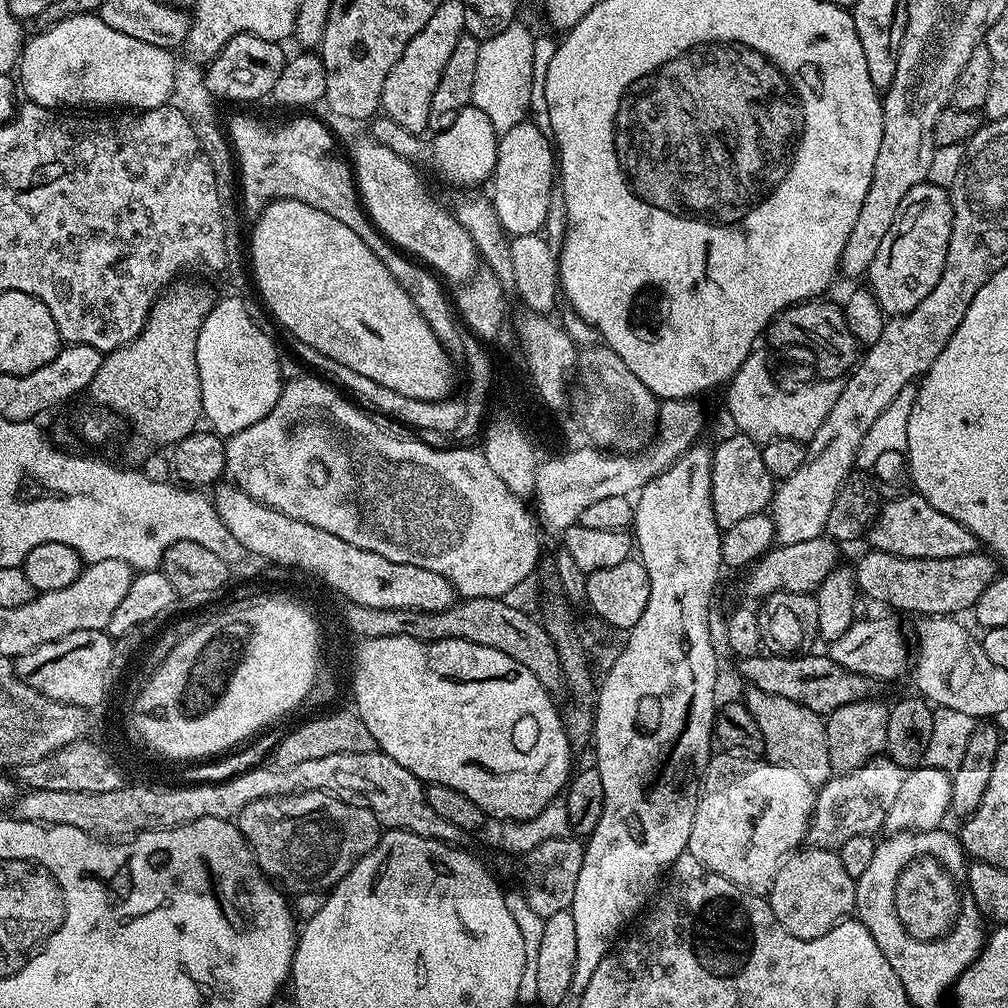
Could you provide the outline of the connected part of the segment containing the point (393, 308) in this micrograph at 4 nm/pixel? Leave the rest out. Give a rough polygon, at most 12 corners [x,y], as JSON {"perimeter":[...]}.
{"perimeter":[[272,201],[250,272],[293,341],[449,399],[447,347],[378,254]]}

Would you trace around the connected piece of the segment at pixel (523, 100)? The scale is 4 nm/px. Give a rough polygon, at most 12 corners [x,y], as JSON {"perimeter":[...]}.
{"perimeter":[[536,36],[480,41],[471,107],[496,134],[525,123]]}

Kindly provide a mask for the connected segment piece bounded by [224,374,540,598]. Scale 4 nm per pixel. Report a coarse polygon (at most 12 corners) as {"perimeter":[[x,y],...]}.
{"perimeter":[[316,374],[227,437],[231,483],[502,598],[527,503],[472,446],[395,436]]}

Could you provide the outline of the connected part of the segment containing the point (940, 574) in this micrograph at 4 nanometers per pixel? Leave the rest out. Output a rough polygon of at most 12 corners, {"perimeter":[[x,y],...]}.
{"perimeter":[[977,550],[854,564],[857,589],[921,617],[967,613],[998,574]]}

